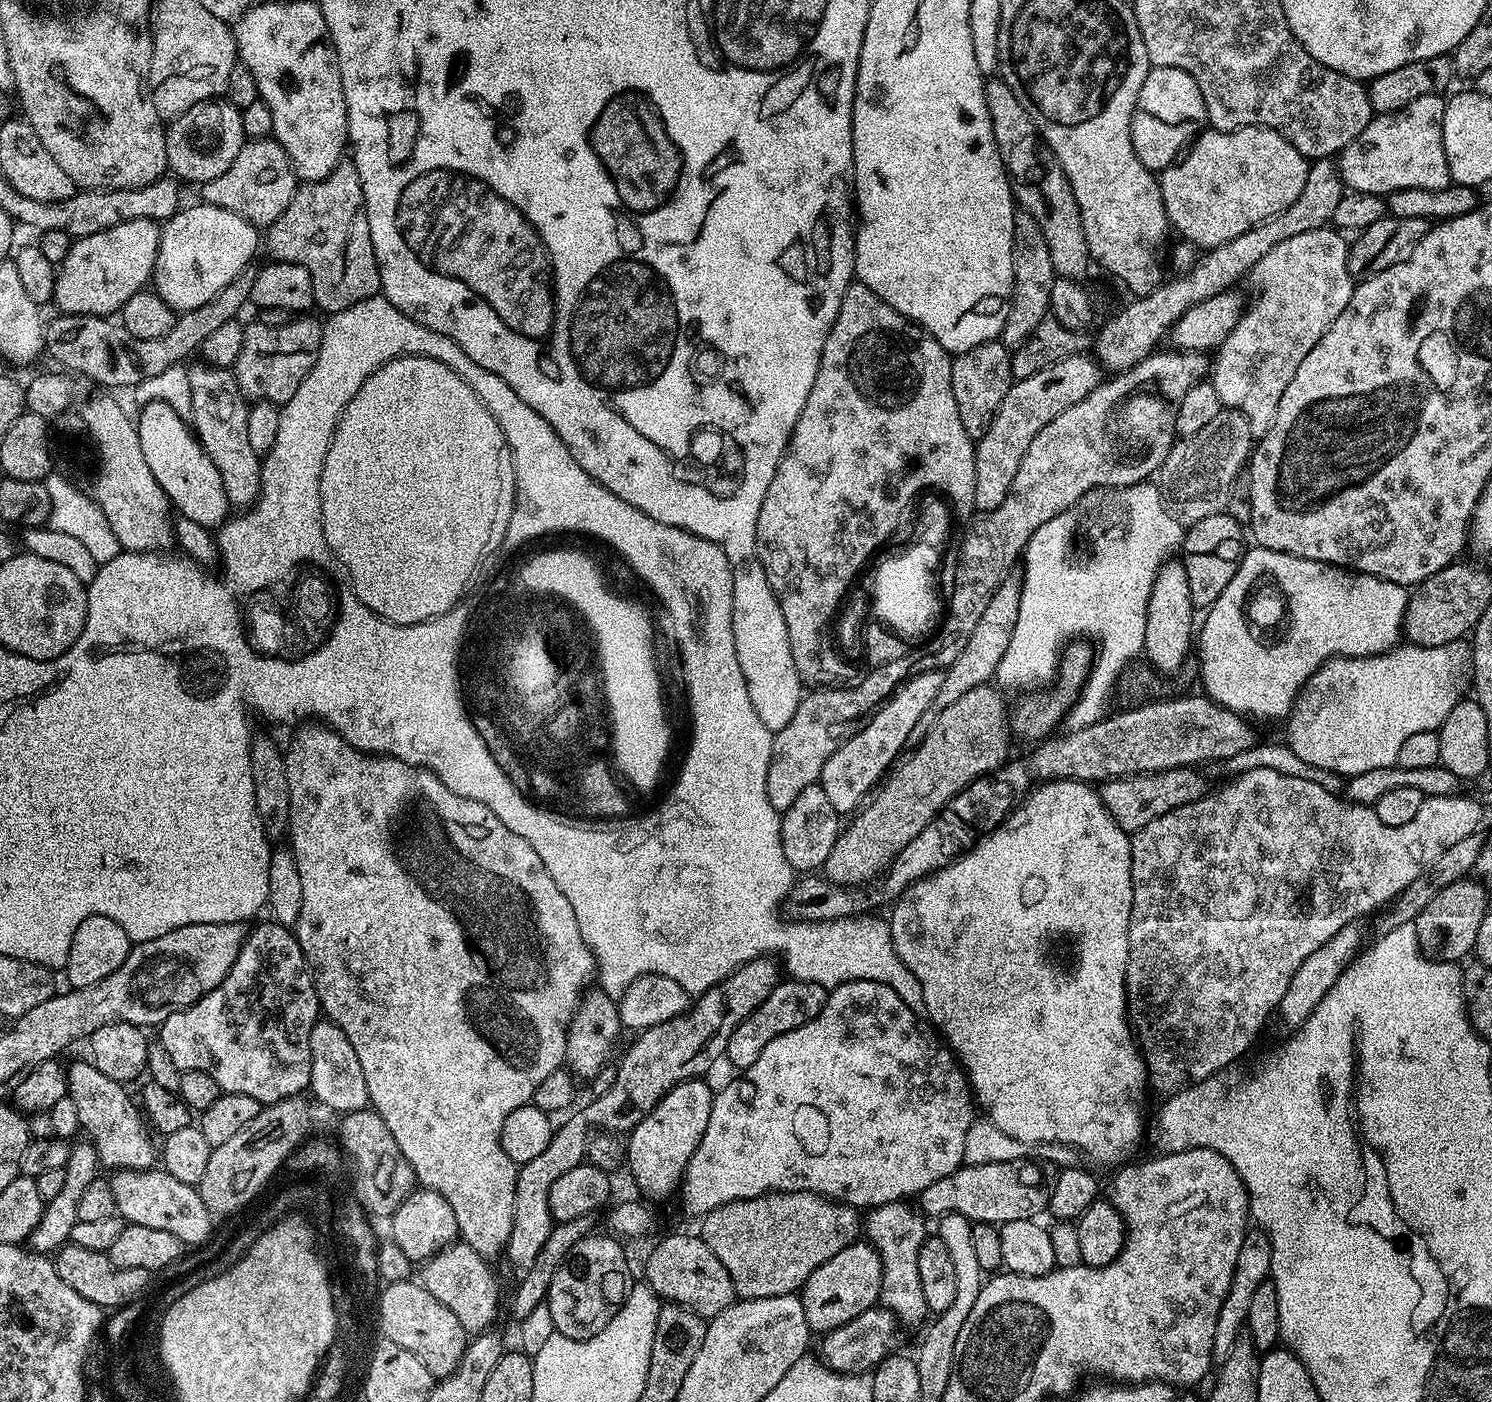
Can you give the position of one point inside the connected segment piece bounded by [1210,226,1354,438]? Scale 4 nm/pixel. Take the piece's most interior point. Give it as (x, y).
(1304, 283)

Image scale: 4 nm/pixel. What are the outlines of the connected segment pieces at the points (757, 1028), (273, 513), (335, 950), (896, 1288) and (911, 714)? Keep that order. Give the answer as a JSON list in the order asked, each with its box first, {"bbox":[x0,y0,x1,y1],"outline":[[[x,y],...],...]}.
[{"bbox":[724,978,829,1070],"outline":[[[791,978],[781,979],[776,988],[770,990],[766,1002],[762,1002],[762,1006],[758,1006],[758,1010],[751,1012],[738,1026],[738,1030],[734,1030],[734,1034],[730,1034],[730,1042],[724,1051],[726,1060],[729,1060],[736,1070],[754,1066],[754,1062],[758,1062],[758,1054],[762,1054],[762,1050],[766,1050],[766,1045],[774,1042],[774,1038],[778,1038],[790,1030],[798,1030],[798,1026],[806,1026],[806,1022],[810,1022],[810,1018],[818,1015],[826,1002],[828,993],[829,989],[822,987],[818,982]]]},{"bbox":[215,294,446,581],"outline":[[[377,294],[350,306],[347,312],[333,312],[322,324],[324,333],[320,339],[318,358],[306,378],[302,378],[302,386],[290,398],[288,404],[280,408],[278,418],[278,436],[274,438],[274,446],[263,453],[260,465],[260,497],[251,508],[241,511],[226,519],[215,533],[218,545],[218,556],[224,559],[224,568],[232,580],[252,581],[260,574],[276,576],[280,568],[288,568],[292,560],[300,560],[300,556],[308,556],[321,562],[327,558],[328,543],[322,530],[322,510],[320,509],[320,479],[322,466],[326,462],[326,450],[332,441],[334,425],[340,420],[340,409],[348,404],[350,398],[362,386],[365,376],[377,372],[386,362],[395,360],[402,353],[435,352],[443,359],[446,341],[436,335],[434,330],[422,328],[414,318],[397,312],[396,305]]]},{"bbox":[283,722,597,1257],"outline":[[[308,722],[300,727],[295,729],[296,737],[289,742],[288,752],[286,748],[283,753],[286,782],[290,785],[288,836],[298,862],[298,875],[302,878],[302,910],[294,931],[312,969],[321,1013],[333,1020],[346,1038],[350,1038],[350,1046],[354,1046],[354,1054],[358,1054],[358,1062],[362,1065],[362,1078],[366,1078],[372,1111],[386,1120],[386,1130],[390,1130],[398,1150],[402,1150],[406,1162],[410,1162],[417,1181],[450,1202],[459,1239],[482,1257],[499,1257],[514,1226],[514,1190],[518,1171],[516,1163],[506,1158],[506,1150],[502,1150],[500,1145],[502,1122],[506,1114],[531,1101],[534,1090],[542,1086],[544,1079],[561,1071],[568,1024],[591,985],[588,983],[591,980],[593,983],[597,975],[596,957],[586,946],[582,930],[578,930],[578,918],[574,918],[574,909],[566,894],[562,894],[554,878],[550,878],[548,866],[538,858],[529,837],[518,838],[514,830],[506,830],[506,826],[494,818],[494,810],[482,802],[454,794],[454,790],[431,775],[427,768],[407,764],[393,756],[360,752],[320,722]]]},{"bbox":[862,1200,930,1325],"outline":[[[895,1200],[889,1204],[877,1204],[867,1213],[862,1228],[867,1243],[882,1258],[882,1290],[879,1303],[887,1308],[901,1325],[923,1325],[930,1313],[926,1306],[926,1297],[922,1295],[922,1277],[918,1274],[918,1250],[929,1235],[925,1217],[911,1203]]]},{"bbox":[818,672,944,813],"outline":[[[923,672],[904,681],[896,689],[896,693],[868,717],[860,731],[853,734],[842,746],[838,746],[834,754],[830,754],[826,766],[822,766],[818,783],[822,790],[826,790],[826,799],[836,812],[855,813],[865,797],[881,783],[885,773],[909,747],[912,731],[914,726],[918,726],[918,722],[922,722],[922,714],[933,711],[938,693],[942,691],[943,681],[944,672]]]}]

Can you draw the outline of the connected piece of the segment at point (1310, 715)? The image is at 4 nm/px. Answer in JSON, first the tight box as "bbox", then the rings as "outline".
{"bbox":[1287,643,1470,778],"outline":[[[1459,643],[1448,644],[1444,648],[1397,646],[1383,656],[1335,656],[1332,660],[1326,660],[1323,666],[1317,669],[1315,674],[1308,679],[1306,687],[1296,695],[1296,703],[1290,713],[1290,721],[1292,720],[1292,739],[1287,739],[1287,746],[1294,754],[1298,754],[1303,762],[1309,763],[1310,766],[1320,767],[1322,770],[1328,771],[1332,769],[1338,770],[1340,776],[1344,778],[1362,774],[1366,768],[1388,766],[1390,762],[1395,761],[1396,752],[1402,746],[1405,736],[1418,734],[1421,730],[1437,729],[1441,721],[1444,720],[1444,713],[1449,712],[1452,709],[1452,705],[1457,704],[1465,695],[1465,684],[1470,676],[1470,652],[1467,647],[1460,647],[1461,645]]]}

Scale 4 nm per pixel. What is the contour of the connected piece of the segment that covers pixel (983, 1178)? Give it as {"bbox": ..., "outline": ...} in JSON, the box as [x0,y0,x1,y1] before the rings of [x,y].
{"bbox":[919,1158,1052,1226],"outline":[[[1032,1158],[962,1166],[954,1174],[946,1174],[946,1178],[926,1186],[926,1190],[919,1193],[919,1211],[928,1218],[957,1212],[965,1216],[968,1222],[997,1226],[1015,1220],[1036,1220],[1039,1212],[1043,1213],[1047,1209],[1052,1193],[1049,1177],[1044,1177],[1039,1167],[1041,1165]]]}

